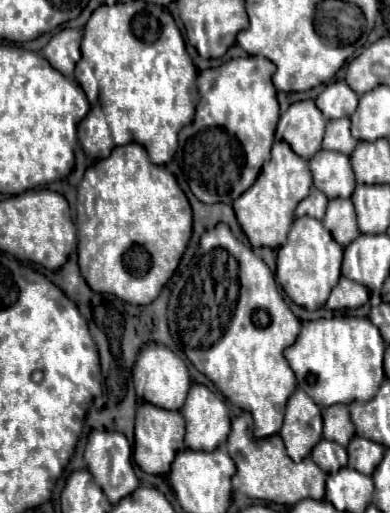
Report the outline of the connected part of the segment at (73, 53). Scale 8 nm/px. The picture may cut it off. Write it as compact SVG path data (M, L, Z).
M61 29L51 37L51 41L45 45L41 53L45 59L49 59L49 63L57 71L61 71L63 75L71 75L75 63L81 57L79 43L81 43L81 29Z

